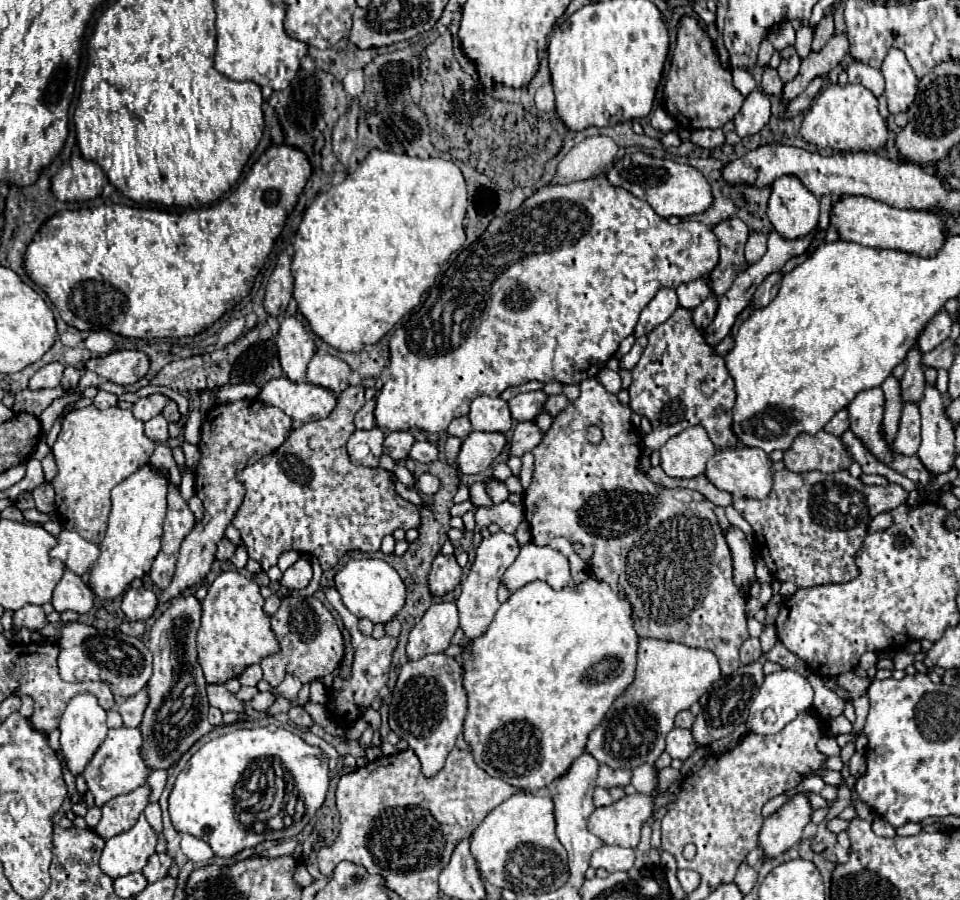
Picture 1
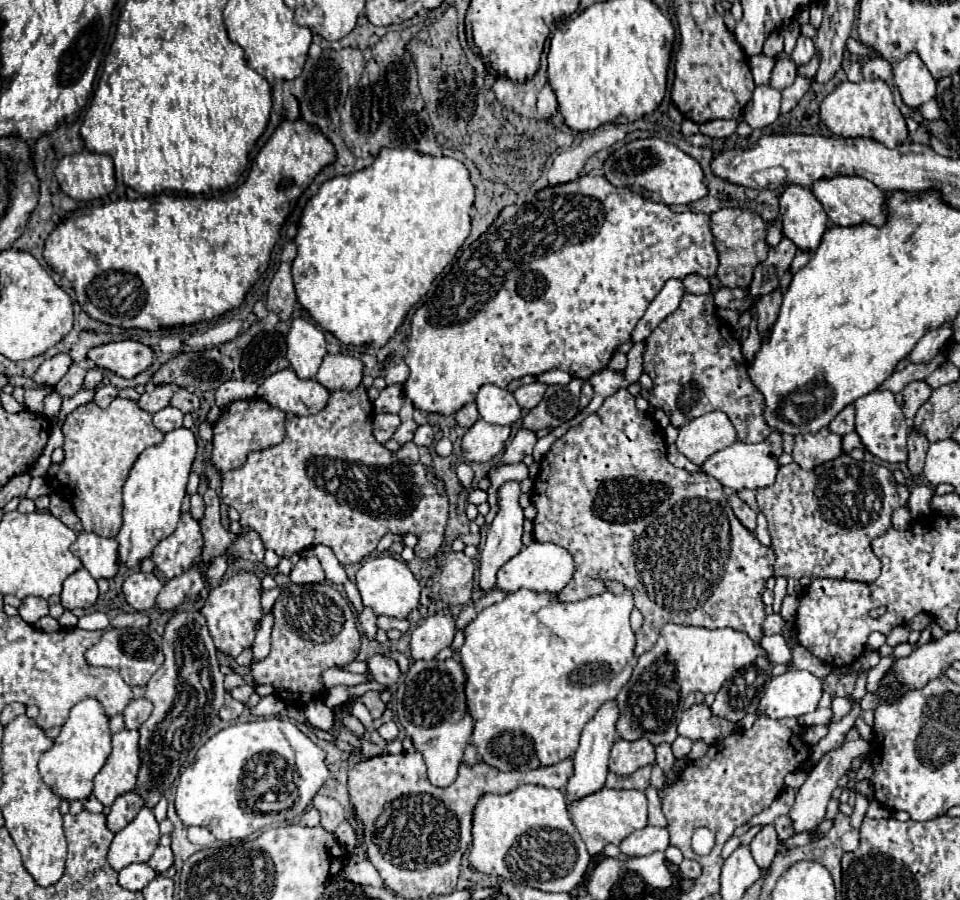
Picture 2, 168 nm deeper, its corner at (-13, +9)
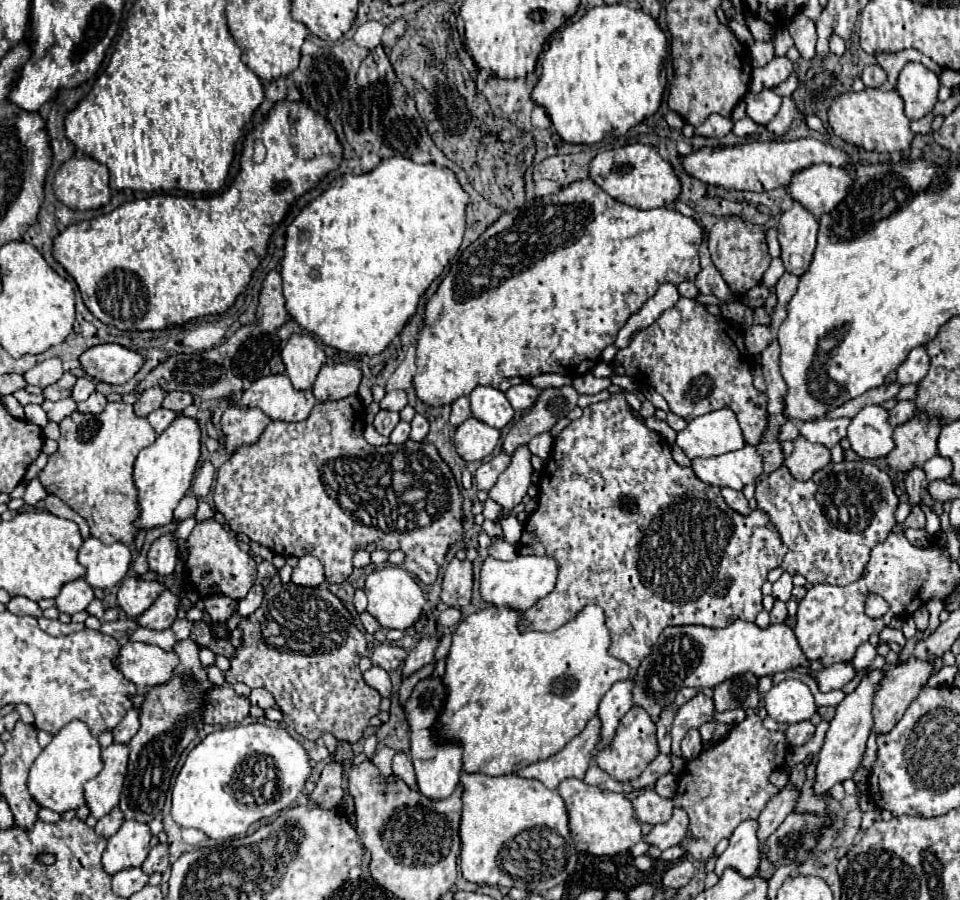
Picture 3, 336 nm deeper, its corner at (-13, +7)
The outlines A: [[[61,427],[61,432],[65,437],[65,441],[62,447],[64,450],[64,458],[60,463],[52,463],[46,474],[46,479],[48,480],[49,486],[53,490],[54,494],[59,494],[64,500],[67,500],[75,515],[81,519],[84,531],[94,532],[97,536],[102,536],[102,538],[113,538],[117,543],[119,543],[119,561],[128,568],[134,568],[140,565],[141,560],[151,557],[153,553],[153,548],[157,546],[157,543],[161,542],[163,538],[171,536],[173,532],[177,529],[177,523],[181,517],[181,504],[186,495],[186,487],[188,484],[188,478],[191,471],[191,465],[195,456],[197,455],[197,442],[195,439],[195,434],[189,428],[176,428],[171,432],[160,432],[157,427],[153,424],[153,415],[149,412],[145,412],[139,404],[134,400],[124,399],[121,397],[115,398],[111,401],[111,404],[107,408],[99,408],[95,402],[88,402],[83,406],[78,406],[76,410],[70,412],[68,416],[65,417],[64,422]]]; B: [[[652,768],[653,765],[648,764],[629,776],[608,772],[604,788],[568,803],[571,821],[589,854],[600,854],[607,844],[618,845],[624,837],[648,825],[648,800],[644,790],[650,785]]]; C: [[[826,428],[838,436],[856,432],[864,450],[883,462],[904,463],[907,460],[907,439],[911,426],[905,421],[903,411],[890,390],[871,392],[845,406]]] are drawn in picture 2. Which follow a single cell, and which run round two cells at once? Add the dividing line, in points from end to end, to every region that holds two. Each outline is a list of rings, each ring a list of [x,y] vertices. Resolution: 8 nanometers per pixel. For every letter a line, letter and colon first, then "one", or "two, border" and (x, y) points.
A: two, border (165, 433), (158, 443), (148, 446), (130, 467), (121, 489), (122, 523), (114, 538)
B: two, border (604, 787), (617, 789), (633, 788), (643, 791)
C: two, border (854, 403), (854, 417), (854, 430)

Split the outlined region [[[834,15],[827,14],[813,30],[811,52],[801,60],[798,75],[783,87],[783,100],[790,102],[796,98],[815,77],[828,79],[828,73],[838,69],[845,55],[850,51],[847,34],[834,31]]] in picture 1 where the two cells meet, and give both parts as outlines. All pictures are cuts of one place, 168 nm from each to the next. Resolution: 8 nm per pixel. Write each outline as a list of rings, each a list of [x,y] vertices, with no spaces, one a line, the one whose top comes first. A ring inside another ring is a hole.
[[[827,14],[825,17],[822,17],[820,23],[818,23],[815,30],[813,30],[811,51],[820,51],[828,42],[830,36],[835,33],[833,17],[833,14]]]
[[[833,33],[830,39],[820,49],[820,51],[811,51],[805,59],[801,60],[801,66],[798,75],[793,81],[788,81],[783,87],[783,100],[790,102],[796,98],[815,77],[828,79],[828,73],[838,69],[839,64],[845,55],[850,51],[850,42],[847,34]]]

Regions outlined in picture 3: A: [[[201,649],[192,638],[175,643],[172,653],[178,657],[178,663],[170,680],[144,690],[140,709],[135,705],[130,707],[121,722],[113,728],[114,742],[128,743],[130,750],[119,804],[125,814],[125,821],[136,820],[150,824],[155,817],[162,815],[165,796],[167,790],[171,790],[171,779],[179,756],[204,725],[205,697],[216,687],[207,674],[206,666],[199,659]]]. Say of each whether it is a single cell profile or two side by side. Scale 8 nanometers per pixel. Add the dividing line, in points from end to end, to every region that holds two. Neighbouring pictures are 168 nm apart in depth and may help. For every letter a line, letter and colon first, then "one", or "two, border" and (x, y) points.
A: two, border (140, 709), (138, 730), (128, 743)

